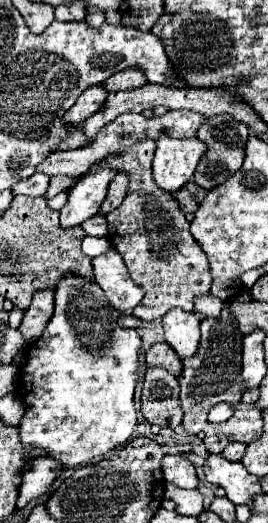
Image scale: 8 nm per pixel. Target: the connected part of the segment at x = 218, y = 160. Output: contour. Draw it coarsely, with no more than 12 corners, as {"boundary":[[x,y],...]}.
{"boundary":[[208,117],[196,137],[208,145],[192,179],[204,189],[242,167],[248,127]]}

